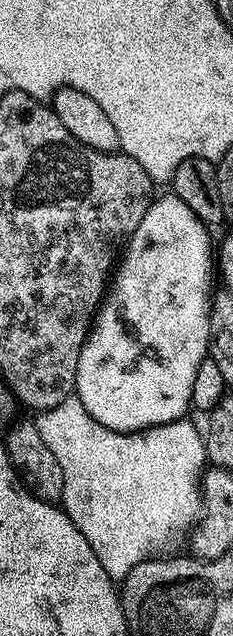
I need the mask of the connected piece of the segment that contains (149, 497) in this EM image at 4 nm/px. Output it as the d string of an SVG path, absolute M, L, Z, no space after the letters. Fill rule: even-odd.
M70 397L66 401L62 401L62 405L54 405L54 409L39 412L35 416L35 420L38 425L38 433L42 433L42 441L46 441L46 446L50 448L50 453L54 453L58 465L62 465L64 512L68 514L70 521L74 521L74 525L78 525L82 537L86 537L86 541L90 541L90 549L94 549L94 557L98 557L98 561L102 561L102 569L106 569L106 573L114 581L123 581L130 573L130 569L134 569L134 565L163 556L167 552L164 551L167 547L174 546L192 526L193 528L197 526L202 515L202 480L206 472L208 453L204 448L204 435L201 428L199 431L191 423L191 418L175 419L172 423L159 423L156 427L145 427L142 431L115 431L106 429L106 425L94 421L94 417L90 417L90 413L86 413L86 405L82 405L80 399Z

